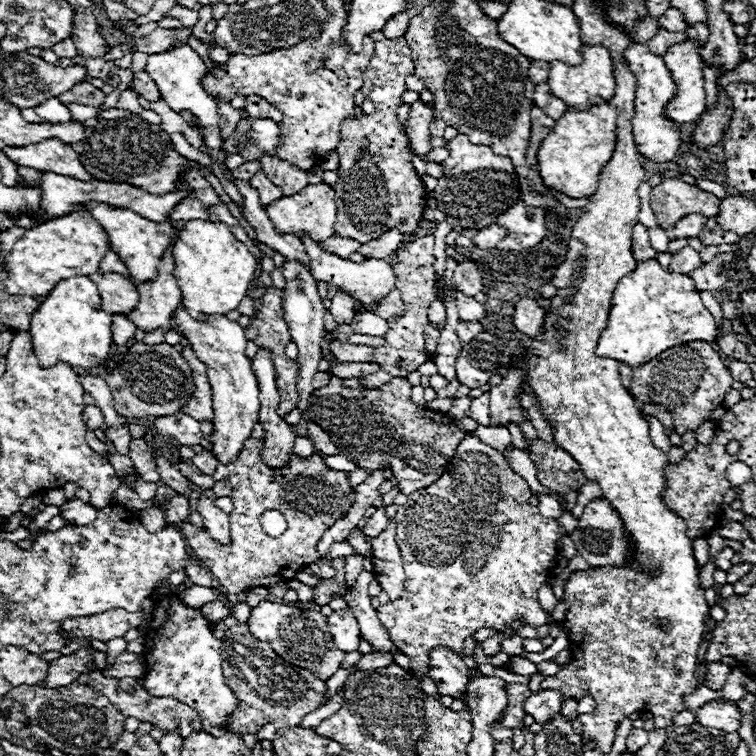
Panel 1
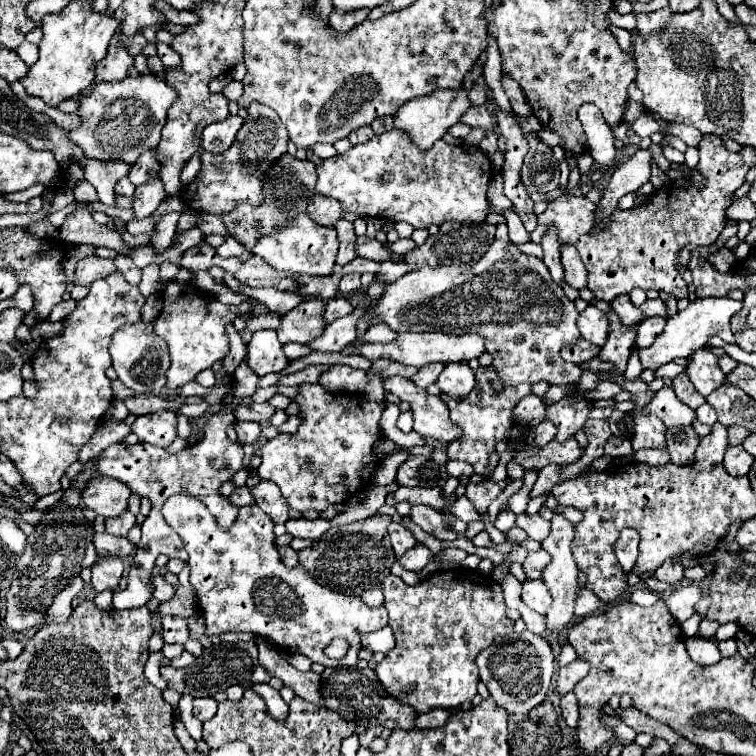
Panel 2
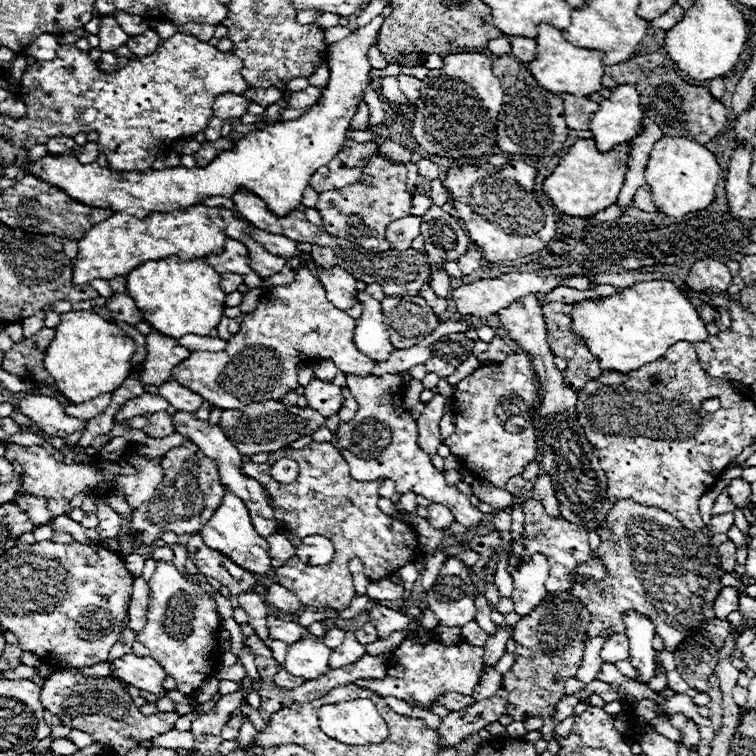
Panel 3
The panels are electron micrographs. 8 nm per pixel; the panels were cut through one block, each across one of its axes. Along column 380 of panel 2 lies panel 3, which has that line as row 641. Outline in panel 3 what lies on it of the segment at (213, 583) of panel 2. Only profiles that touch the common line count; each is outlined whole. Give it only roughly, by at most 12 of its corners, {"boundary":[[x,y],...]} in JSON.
{"boundary":[[610,636],[600,650],[602,662],[628,660],[628,636]]}

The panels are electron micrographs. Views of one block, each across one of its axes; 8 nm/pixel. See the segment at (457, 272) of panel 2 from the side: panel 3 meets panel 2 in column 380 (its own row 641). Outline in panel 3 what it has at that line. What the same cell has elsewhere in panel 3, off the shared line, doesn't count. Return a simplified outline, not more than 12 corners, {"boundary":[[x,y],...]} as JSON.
{"boundary":[[312,636],[288,644],[284,668],[314,680],[330,648]]}

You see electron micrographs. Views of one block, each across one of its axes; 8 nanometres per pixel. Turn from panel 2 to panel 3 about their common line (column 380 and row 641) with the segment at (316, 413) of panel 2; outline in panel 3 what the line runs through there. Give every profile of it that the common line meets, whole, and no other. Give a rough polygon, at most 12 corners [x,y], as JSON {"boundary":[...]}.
{"boundary":[[406,638],[378,696],[424,708],[444,692],[472,694],[484,648]]}

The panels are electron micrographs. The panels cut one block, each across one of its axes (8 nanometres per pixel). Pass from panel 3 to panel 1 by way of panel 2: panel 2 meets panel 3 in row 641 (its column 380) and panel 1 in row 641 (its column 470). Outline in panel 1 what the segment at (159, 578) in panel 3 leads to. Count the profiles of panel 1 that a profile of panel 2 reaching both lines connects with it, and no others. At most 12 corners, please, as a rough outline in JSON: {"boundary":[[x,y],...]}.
{"boundary":[[156,604],[144,688],[200,714],[204,730],[238,702],[204,614]]}

